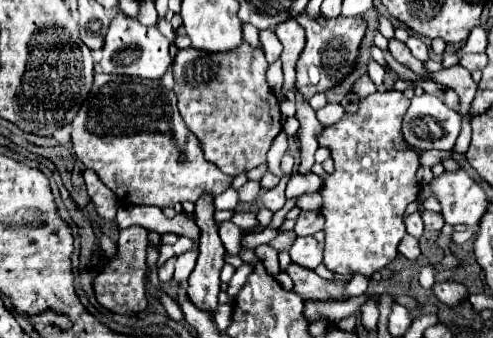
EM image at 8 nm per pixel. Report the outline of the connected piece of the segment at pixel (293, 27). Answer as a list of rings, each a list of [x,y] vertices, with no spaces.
[[[288,19],[286,23],[280,23],[276,27],[276,37],[280,39],[284,51],[282,51],[282,65],[284,65],[284,87],[282,87],[282,95],[286,91],[292,91],[294,85],[294,65],[302,53],[302,47],[306,45],[304,39],[304,31],[302,27],[298,27],[298,23],[294,19]]]

